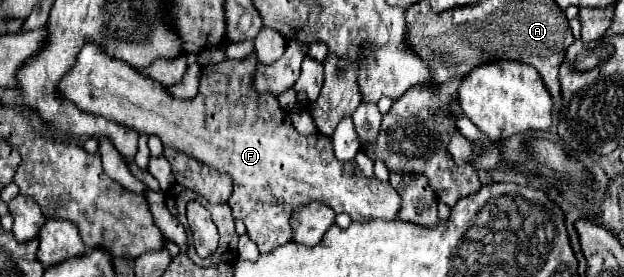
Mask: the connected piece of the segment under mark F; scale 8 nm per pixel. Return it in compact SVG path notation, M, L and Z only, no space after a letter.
M86 42L86 46L78 54L74 68L58 84L58 90L64 94L64 98L68 98L78 108L90 114L100 114L108 120L124 124L136 130L138 134L148 134L148 136L156 134L160 136L164 146L180 150L196 158L198 162L214 168L220 174L228 174L234 182L234 192L228 204L232 208L234 218L246 224L248 236L258 246L260 254L270 254L270 250L294 238L290 218L298 206L308 202L322 202L330 206L336 214L342 213L342 208L346 208L346 214L350 214L352 220L358 220L358 222L368 222L376 218L394 220L400 210L398 192L386 182L380 182L376 178L372 180L364 178L354 162L340 162L334 156L334 150L328 138L300 134L292 126L290 116L278 106L276 98L270 92L258 94L254 90L252 82L254 82L256 68L258 68L256 52L252 52L244 60L226 58L202 70L202 82L196 98L176 98L158 80L146 74L140 74L136 68L128 66L122 60L104 56L102 52L98 52L98 46L94 42Z

